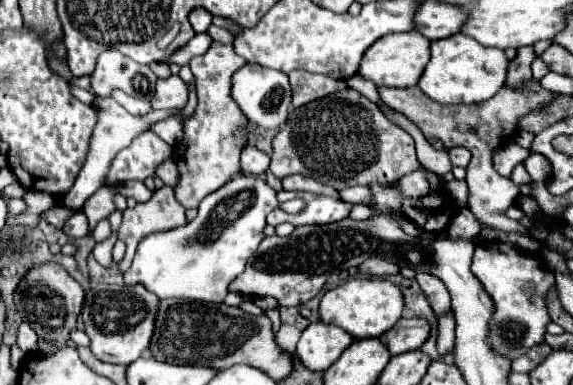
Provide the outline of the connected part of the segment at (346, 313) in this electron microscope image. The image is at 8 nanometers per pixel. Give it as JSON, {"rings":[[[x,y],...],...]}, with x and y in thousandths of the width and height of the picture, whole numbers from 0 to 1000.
{"rings":[[[618,722],[604,738],[572,753],[558,784],[562,836],[586,842],[614,868],[621,883],[628,878],[656,878],[677,862],[698,826],[705,805],[705,769],[691,738],[670,722]]]}

